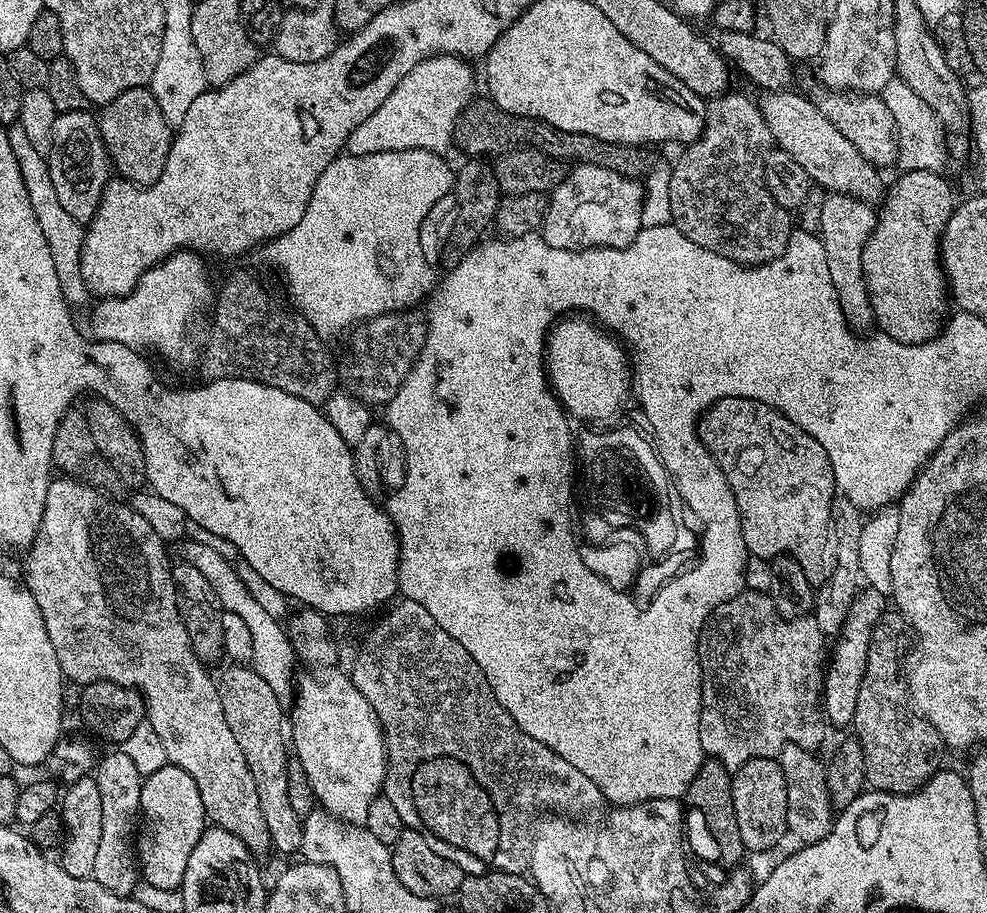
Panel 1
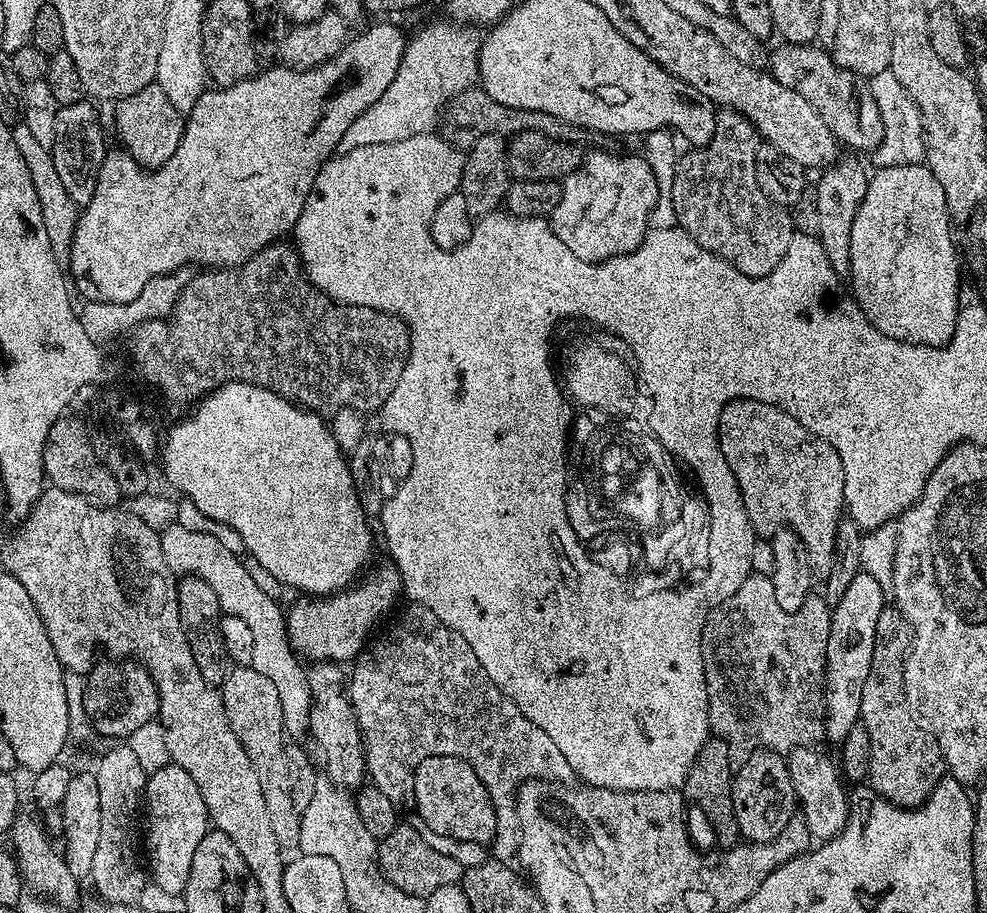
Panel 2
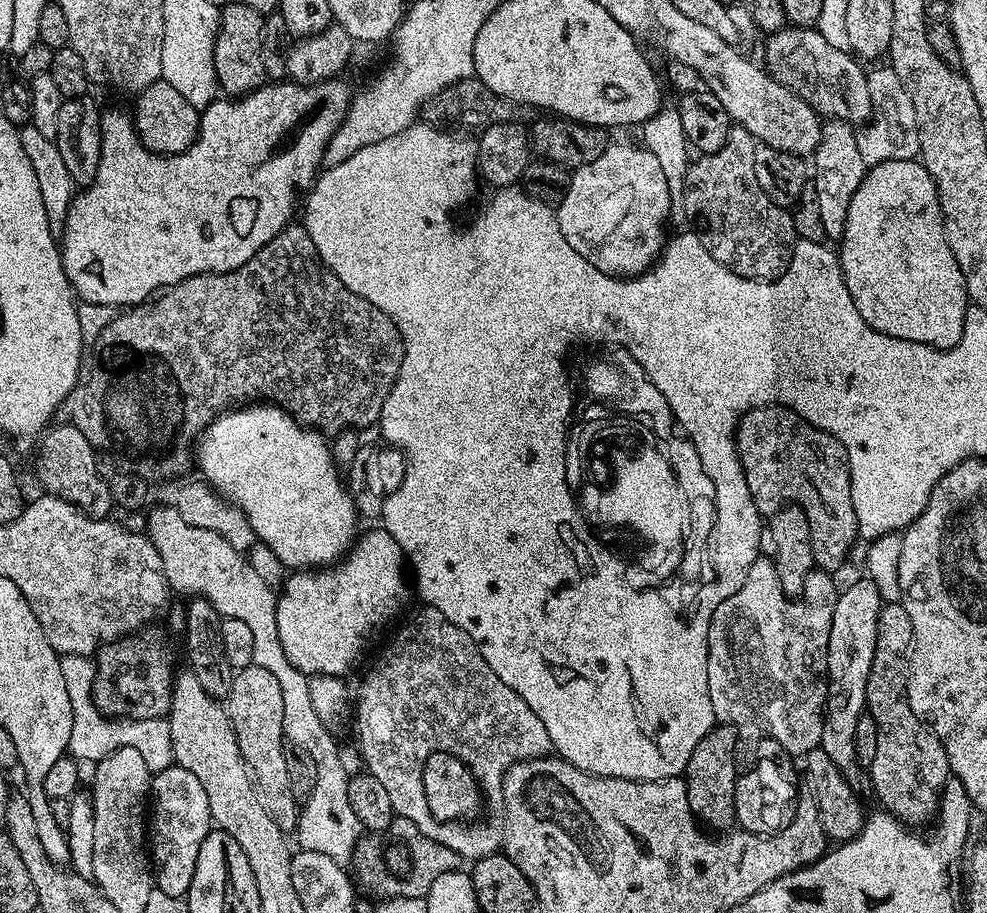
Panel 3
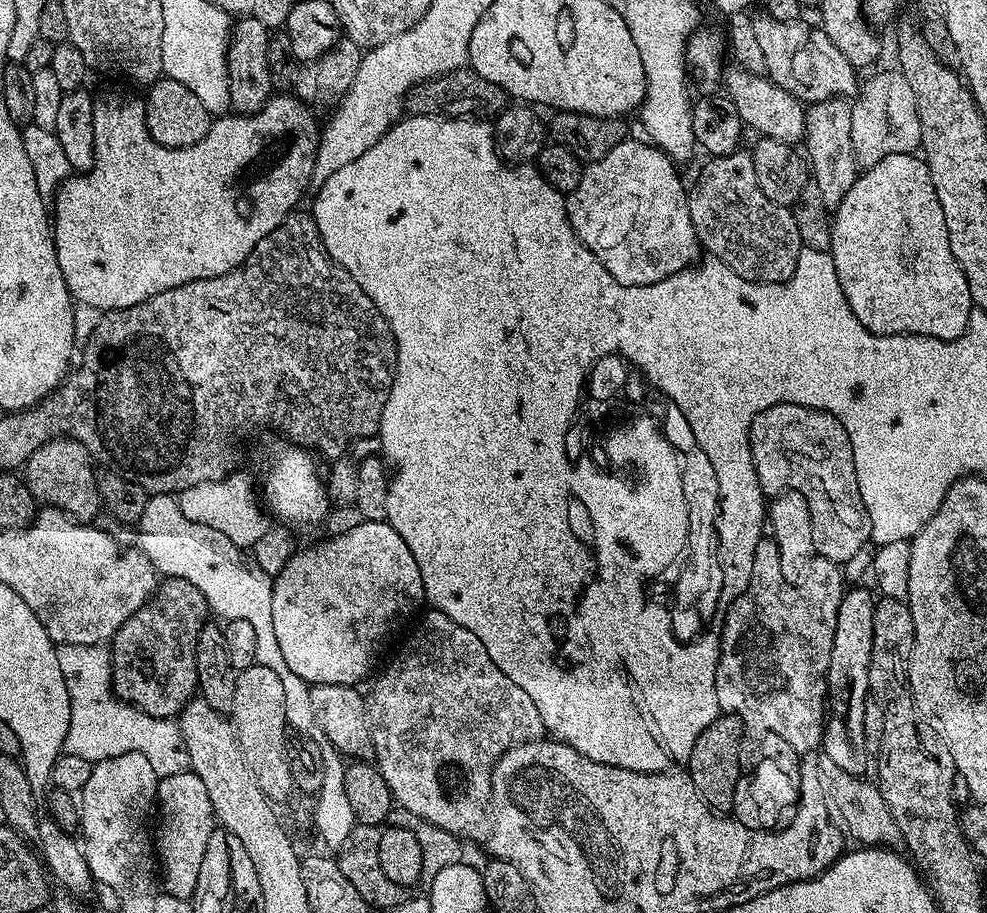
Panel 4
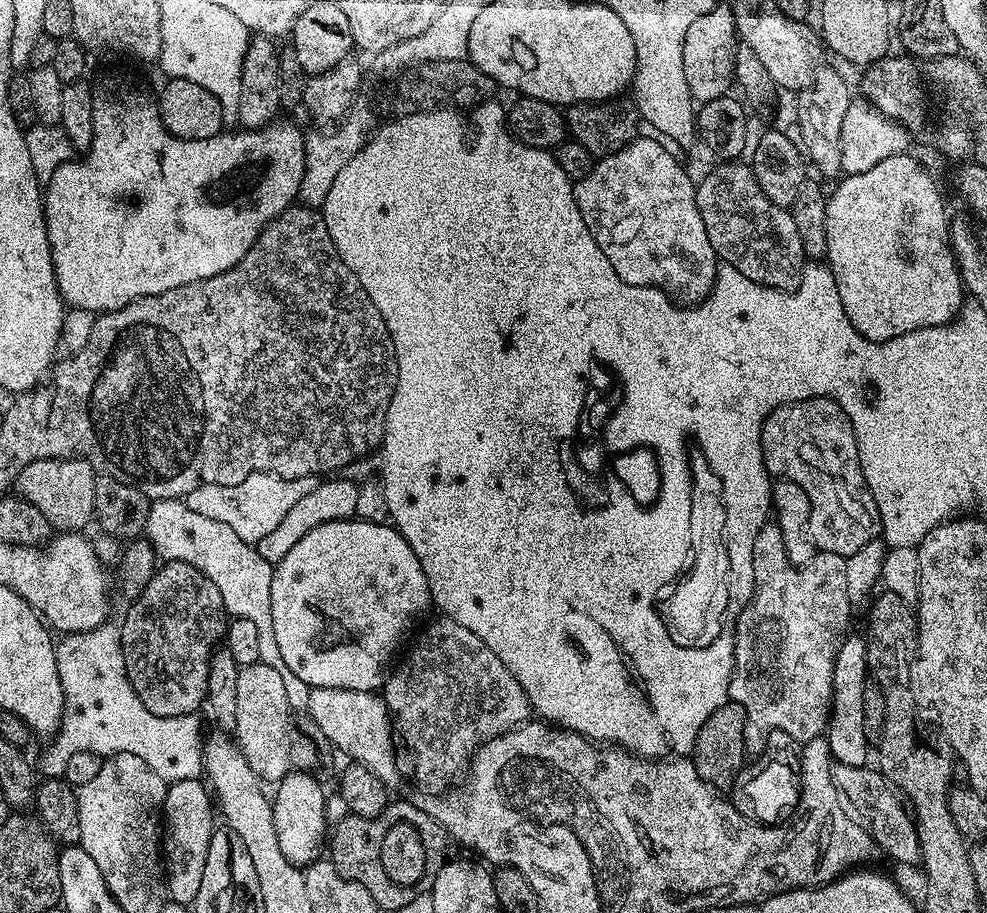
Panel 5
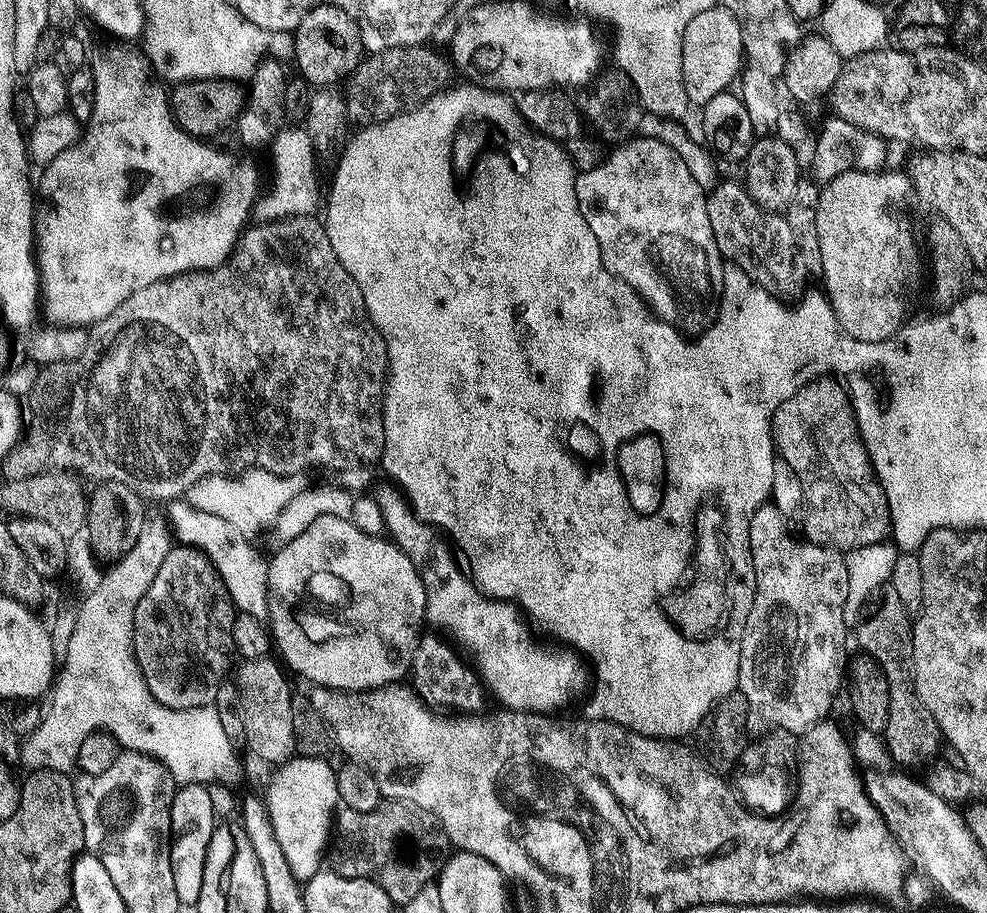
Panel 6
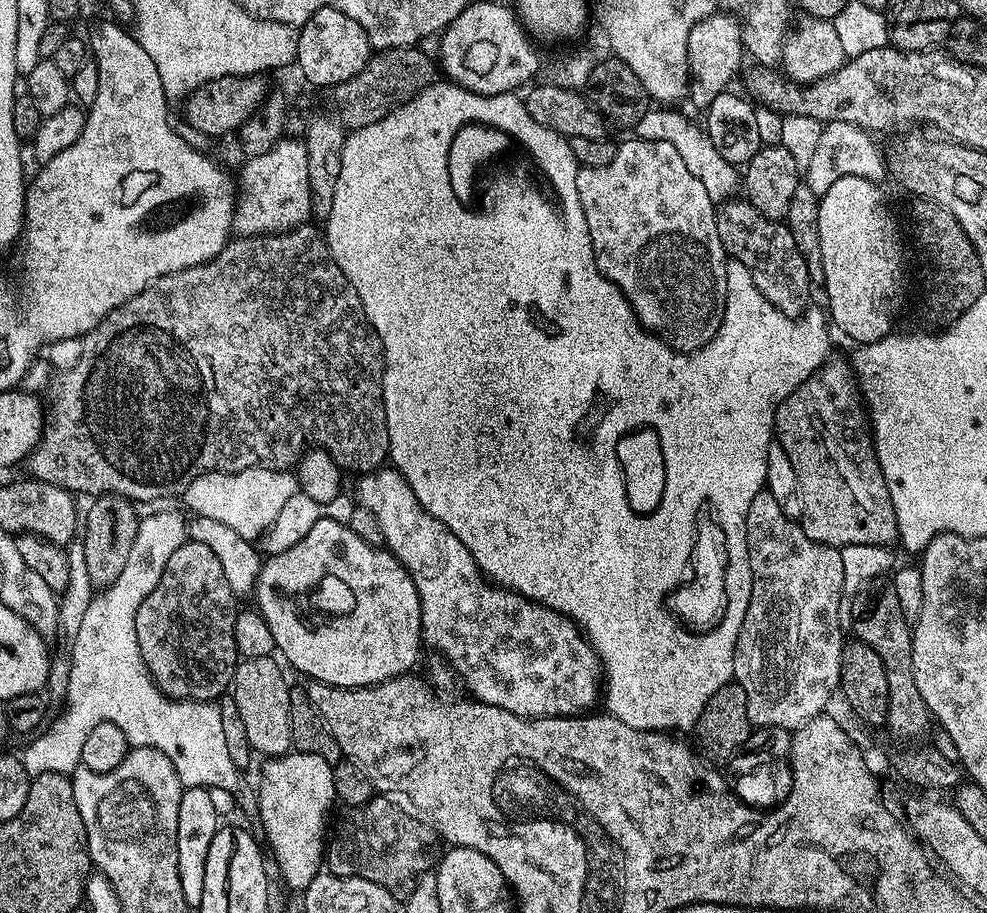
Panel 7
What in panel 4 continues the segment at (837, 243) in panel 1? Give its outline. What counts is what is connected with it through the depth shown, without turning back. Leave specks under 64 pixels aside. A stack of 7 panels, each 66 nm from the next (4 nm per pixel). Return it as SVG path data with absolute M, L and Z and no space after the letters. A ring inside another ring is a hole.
M844 98L817 100L809 103L804 110L802 148L806 153L810 179L818 182L818 190L822 194L822 202L826 202L826 206L830 210L836 209L842 202L842 198L846 198L846 190L850 190L850 186L854 186L858 175L854 146L850 142L851 117L851 103Z

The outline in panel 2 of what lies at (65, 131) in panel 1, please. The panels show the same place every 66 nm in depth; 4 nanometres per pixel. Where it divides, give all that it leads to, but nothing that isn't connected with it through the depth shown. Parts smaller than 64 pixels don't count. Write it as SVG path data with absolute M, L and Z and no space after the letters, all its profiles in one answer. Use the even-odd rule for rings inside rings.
M88 100L78 103L61 104L58 118L54 118L54 142L50 149L54 158L54 170L66 189L66 194L78 206L86 205L94 198L94 186L98 186L98 170L102 162L106 145L104 145L104 128L100 125L100 116L96 113L97 105Z

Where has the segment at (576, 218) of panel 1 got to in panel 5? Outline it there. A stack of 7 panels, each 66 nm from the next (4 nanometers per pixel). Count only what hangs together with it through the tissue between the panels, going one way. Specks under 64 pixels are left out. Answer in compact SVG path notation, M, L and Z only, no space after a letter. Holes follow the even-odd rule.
M637 135L635 138L629 139L622 150L618 150L609 156L601 156L595 161L590 170L590 174L581 180L575 181L574 191L576 193L576 205L582 214L582 218L586 222L586 226L590 230L590 234L594 238L594 242L598 242L598 246L602 250L602 254L606 254L606 258L610 262L610 266L614 266L614 270L628 284L643 284L649 288L661 288L663 292L667 292L673 300L684 306L699 305L712 293L712 288L716 284L716 269L718 267L718 257L714 246L710 246L710 238L706 234L706 226L702 222L702 216L698 210L698 202L696 201L696 184L694 180L688 177L688 172L679 164L677 157L668 153L659 140L651 140L650 138Z

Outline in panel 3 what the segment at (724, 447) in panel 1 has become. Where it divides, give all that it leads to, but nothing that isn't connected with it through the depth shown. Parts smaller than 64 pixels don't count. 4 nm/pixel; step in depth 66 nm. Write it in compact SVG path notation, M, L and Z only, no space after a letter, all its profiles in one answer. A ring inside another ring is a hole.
M769 406L766 408L748 408L741 415L736 426L736 453L746 478L746 486L750 486L750 498L761 517L771 518L785 507L786 502L799 504L810 522L810 538L812 553L816 559L815 567L820 570L833 570L844 564L852 543L857 543L858 529L854 502L850 498L852 483L850 482L850 466L844 444L837 436L823 427L815 428L807 424L805 417L791 408Z

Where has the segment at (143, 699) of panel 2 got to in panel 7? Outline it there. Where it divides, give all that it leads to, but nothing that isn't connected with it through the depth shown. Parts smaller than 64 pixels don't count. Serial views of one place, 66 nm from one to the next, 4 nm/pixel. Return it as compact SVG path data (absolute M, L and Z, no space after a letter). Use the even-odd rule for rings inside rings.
M188 538L182 546L178 546L178 550L174 550L174 554L170 554L170 562L166 562L158 586L146 594L134 618L140 656L156 687L168 699L212 702L223 697L227 693L224 691L229 691L238 663L234 642L234 618L238 611L236 601L238 596L229 586L218 557L209 546Z

